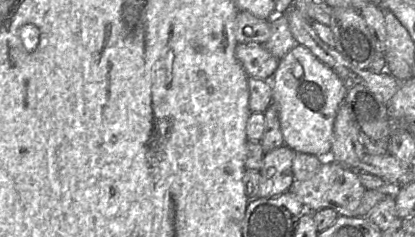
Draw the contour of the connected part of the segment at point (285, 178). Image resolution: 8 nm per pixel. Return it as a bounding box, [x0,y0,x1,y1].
[256,146,295,198]

